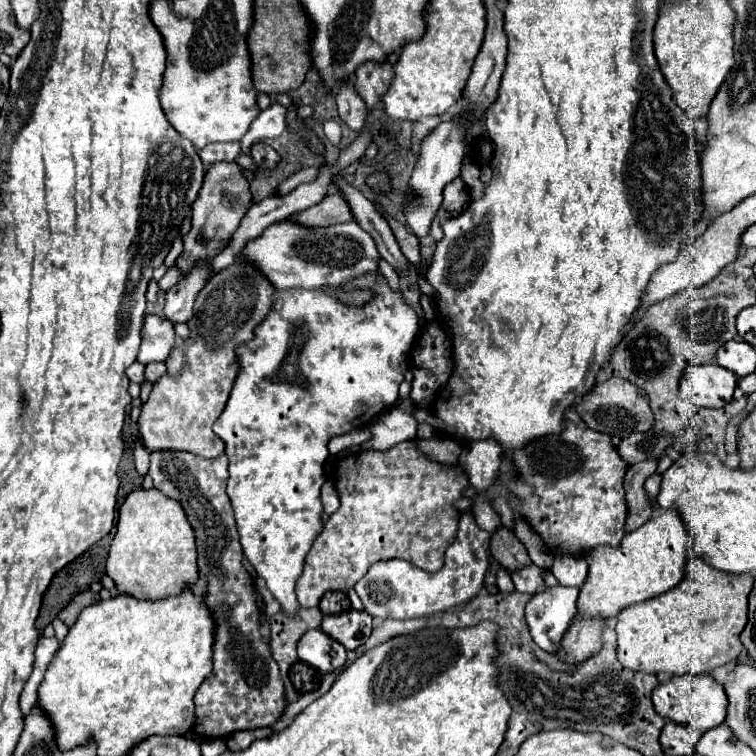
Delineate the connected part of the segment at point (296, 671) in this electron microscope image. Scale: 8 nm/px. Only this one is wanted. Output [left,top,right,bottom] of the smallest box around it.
[290,661,322,693]

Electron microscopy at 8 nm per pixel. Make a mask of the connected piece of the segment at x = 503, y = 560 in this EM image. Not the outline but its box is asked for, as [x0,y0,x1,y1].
[490,527,532,573]

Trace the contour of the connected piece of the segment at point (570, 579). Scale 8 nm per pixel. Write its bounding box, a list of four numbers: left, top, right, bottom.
[552,555,586,587]

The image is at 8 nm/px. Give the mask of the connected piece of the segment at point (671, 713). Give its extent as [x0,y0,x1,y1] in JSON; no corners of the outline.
[652,675,728,733]

